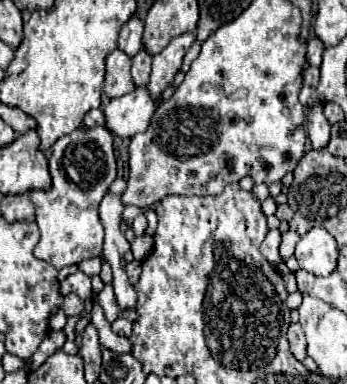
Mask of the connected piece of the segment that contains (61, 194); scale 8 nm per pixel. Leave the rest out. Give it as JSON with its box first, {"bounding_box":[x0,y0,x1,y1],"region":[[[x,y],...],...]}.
{"bounding_box":[30,126,116,270],"region":[[[106,126],[78,128],[56,140],[48,156],[48,166],[52,186],[48,190],[30,192],[30,200],[36,206],[36,224],[40,228],[40,242],[34,254],[38,260],[50,262],[60,270],[102,252],[104,226],[98,216],[98,204],[116,180],[114,136]]]}

